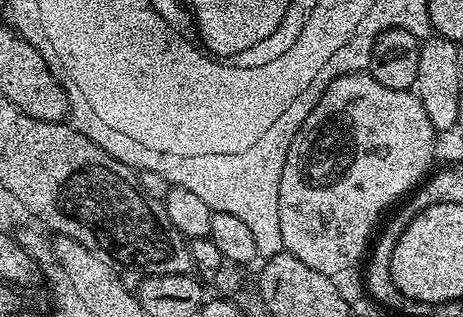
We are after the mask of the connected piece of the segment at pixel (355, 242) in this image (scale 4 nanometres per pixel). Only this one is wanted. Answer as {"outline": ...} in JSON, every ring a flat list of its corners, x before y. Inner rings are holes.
{"outline":[[367,71,333,79,297,131,285,159,285,171,281,171,279,210,284,250,313,267,313,271,328,275,358,266,380,224,379,216,428,176,427,168,435,157,435,137,437,130,412,90,389,91]]}

